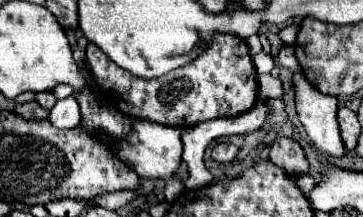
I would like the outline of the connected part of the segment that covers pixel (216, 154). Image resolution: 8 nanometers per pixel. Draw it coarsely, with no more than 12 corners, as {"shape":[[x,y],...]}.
{"shape":[[216,144],[212,158],[216,162],[232,162],[238,148],[234,144]]}

